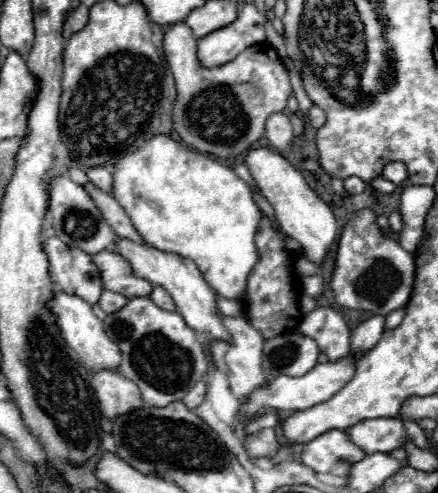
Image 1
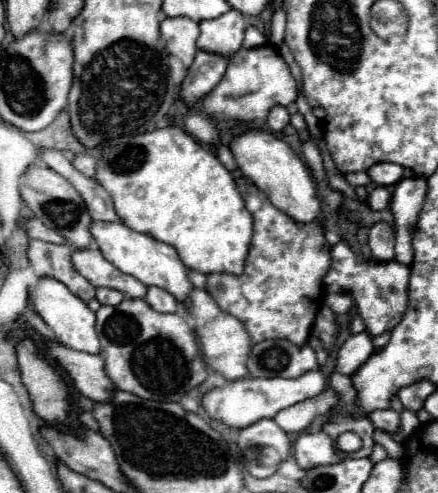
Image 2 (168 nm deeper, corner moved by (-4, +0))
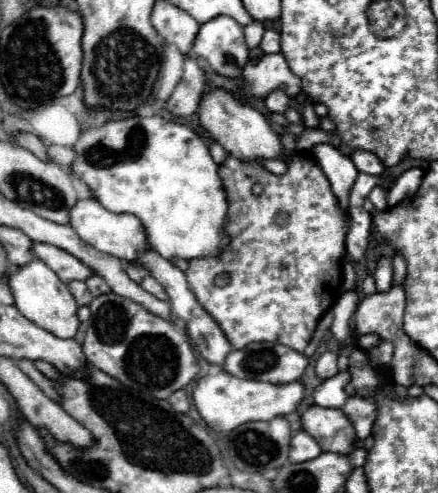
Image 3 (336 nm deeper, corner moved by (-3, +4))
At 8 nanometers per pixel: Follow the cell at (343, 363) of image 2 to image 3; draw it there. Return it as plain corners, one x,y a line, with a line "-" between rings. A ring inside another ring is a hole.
323,352
315,364
315,374
321,380
327,380
337,374
337,354
333,352

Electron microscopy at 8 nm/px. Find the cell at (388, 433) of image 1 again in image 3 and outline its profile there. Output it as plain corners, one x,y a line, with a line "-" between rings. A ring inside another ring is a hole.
309,406
301,416
301,428
311,434
325,452
349,454
355,442
355,430
341,410

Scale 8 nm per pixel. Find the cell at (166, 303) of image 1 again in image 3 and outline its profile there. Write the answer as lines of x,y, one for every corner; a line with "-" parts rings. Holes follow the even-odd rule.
145,276
145,278
141,280
141,288
145,288
149,294
153,294
153,296
157,296
157,298
161,298
161,300
167,300
165,290
161,288
161,284
159,284
157,280
153,280
153,276

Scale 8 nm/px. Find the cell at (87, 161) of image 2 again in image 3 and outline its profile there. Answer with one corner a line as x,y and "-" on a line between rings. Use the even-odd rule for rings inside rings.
51,144
47,148
47,156
57,162
59,166
69,166
73,162
73,148
71,146
57,146
57,144

